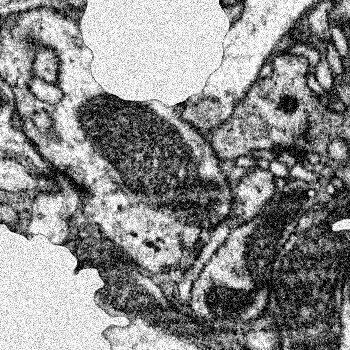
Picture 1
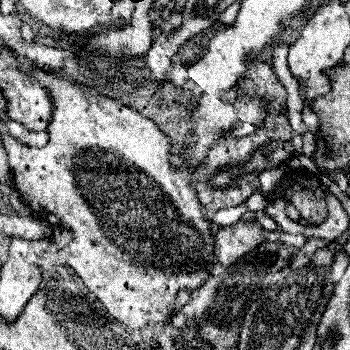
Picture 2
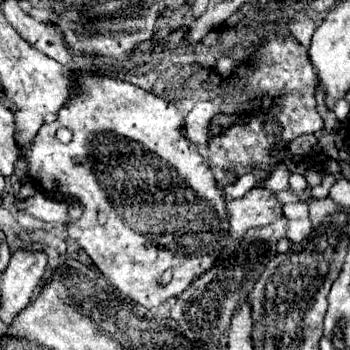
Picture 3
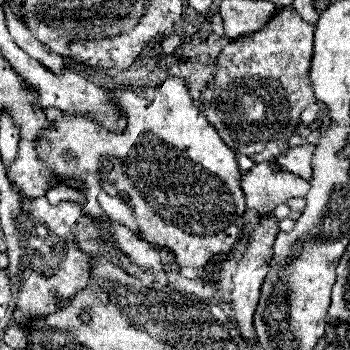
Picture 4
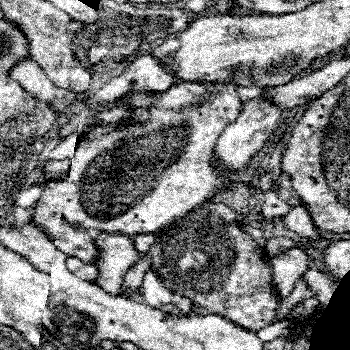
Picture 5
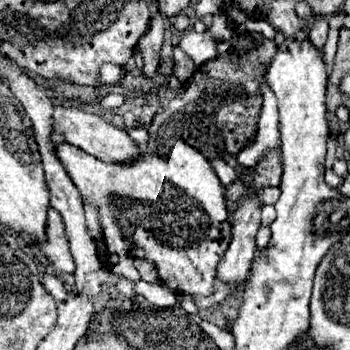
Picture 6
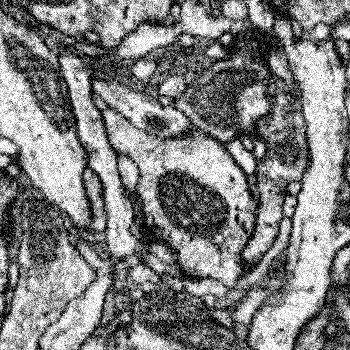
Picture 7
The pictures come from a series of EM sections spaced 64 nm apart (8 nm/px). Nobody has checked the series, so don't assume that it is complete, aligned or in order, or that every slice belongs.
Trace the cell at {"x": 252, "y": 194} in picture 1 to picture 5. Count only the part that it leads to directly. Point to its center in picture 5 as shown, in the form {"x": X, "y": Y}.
{"x": 116, "y": 254}

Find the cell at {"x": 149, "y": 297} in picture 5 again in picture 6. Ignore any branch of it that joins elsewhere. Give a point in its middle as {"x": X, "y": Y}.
{"x": 269, "y": 141}

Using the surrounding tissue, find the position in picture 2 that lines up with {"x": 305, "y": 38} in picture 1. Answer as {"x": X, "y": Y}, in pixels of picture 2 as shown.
{"x": 267, "y": 79}

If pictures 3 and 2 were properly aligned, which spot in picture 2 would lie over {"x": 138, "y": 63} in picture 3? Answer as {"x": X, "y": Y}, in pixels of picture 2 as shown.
{"x": 136, "y": 88}

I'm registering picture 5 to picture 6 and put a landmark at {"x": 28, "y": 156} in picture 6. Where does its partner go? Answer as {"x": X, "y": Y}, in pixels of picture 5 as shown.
{"x": 229, "y": 77}

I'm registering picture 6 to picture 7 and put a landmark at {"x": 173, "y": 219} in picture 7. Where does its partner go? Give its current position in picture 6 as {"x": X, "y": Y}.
{"x": 153, "y": 233}

